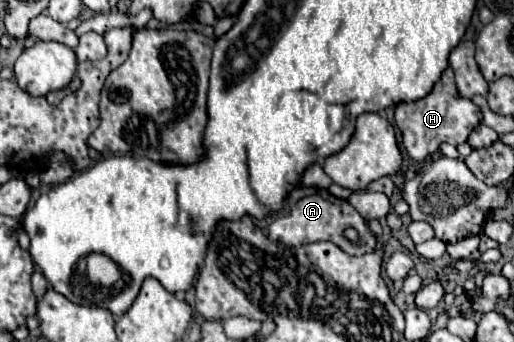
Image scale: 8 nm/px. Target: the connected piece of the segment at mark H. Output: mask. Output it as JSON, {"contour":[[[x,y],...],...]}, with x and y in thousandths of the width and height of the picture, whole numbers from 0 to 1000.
{"contour":[[[866,202],[835,278],[800,301],[776,301],[768,313],[768,360],[784,389],[784,430],[804,471],[815,477],[827,459],[850,447],[858,418],[905,418],[916,383],[936,360],[936,319],[916,289],[889,289],[885,272],[889,260],[881,237],[881,208]]]}

